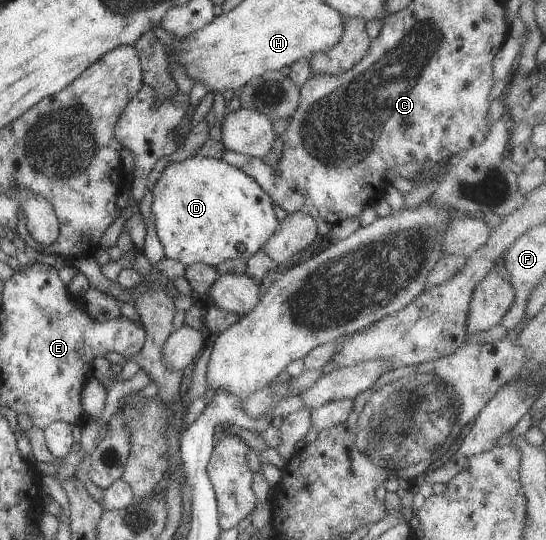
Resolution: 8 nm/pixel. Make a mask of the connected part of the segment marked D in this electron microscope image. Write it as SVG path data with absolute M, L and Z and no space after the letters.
M195 154L180 162L171 162L163 170L157 184L152 189L151 210L155 219L156 231L162 242L165 257L180 261L185 266L206 264L217 267L229 259L247 260L272 237L278 229L278 219L274 215L274 202L268 193L242 169L226 161L207 158Z

